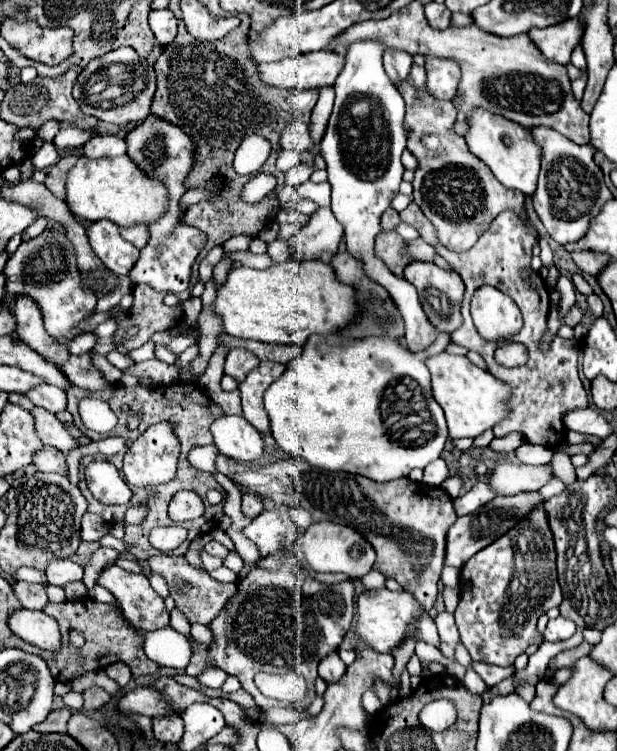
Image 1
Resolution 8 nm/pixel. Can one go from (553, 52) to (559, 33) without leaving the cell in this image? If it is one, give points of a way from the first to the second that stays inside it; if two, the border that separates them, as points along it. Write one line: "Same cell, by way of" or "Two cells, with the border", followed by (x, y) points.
Same cell, by way of (550, 43)

